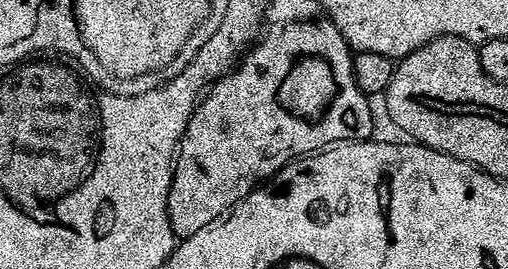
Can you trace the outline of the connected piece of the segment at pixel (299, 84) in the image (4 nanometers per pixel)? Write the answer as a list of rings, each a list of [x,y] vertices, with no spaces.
[[[322,18],[318,21],[274,20],[269,24],[270,21],[265,25],[264,35],[245,53],[244,59],[237,65],[236,70],[223,76],[217,84],[209,89],[208,95],[195,108],[194,116],[190,119],[190,125],[186,128],[186,134],[182,137],[174,165],[172,190],[168,198],[172,230],[179,241],[192,238],[196,234],[200,234],[200,230],[211,228],[212,225],[229,216],[238,207],[238,203],[245,200],[263,182],[273,180],[287,164],[292,164],[301,157],[323,151],[332,144],[341,144],[345,137],[364,136],[366,132],[370,131],[370,116],[367,112],[366,102],[362,100],[366,93],[354,88],[353,76],[350,76],[350,67],[354,64],[355,53],[352,51],[350,43],[344,38],[344,34],[340,34],[337,26],[328,18]]]

